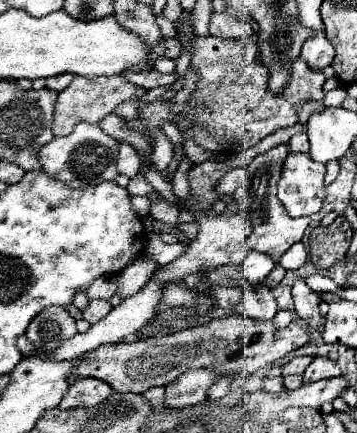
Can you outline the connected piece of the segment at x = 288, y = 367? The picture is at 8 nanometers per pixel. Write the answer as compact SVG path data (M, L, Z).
M295 357L295 359L291 359L289 363L285 363L285 365L281 367L281 377L285 379L285 377L289 377L289 375L303 375L305 367L307 367L311 361L313 361L313 357Z

